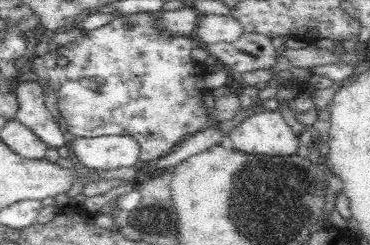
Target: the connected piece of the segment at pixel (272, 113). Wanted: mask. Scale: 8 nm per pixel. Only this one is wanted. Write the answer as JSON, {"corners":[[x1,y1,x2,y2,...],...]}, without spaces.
{"corners":[[272,105,249,115,229,136,234,149,243,154,291,156,299,147,298,136]]}

